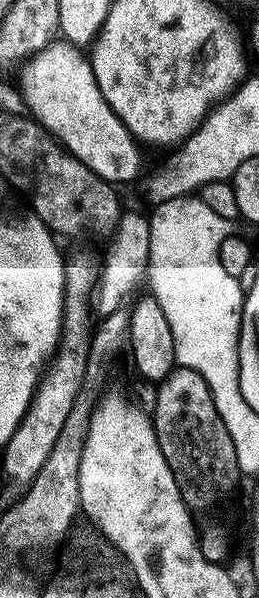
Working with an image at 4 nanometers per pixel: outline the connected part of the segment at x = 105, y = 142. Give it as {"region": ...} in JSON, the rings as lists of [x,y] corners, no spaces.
{"region":[[[53,40],[39,54],[35,54],[26,65],[22,67],[23,73],[23,92],[28,100],[32,102],[31,111],[34,117],[66,149],[70,150],[71,155],[77,160],[81,160],[97,176],[101,176],[109,183],[119,184],[122,178],[127,178],[131,170],[139,166],[139,148],[137,141],[130,128],[115,114],[115,109],[105,100],[101,88],[95,79],[95,73],[91,67],[88,55],[80,47],[66,41]]]}

